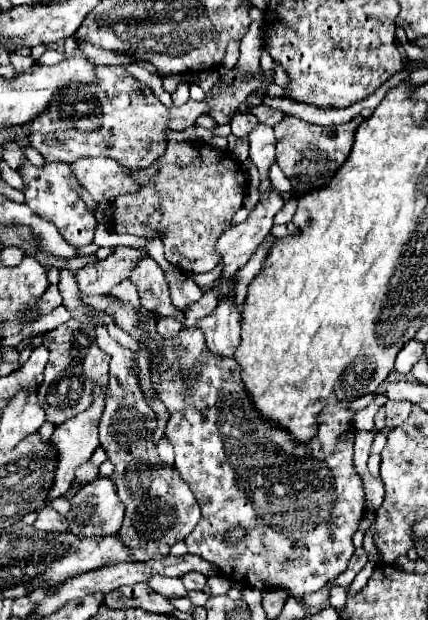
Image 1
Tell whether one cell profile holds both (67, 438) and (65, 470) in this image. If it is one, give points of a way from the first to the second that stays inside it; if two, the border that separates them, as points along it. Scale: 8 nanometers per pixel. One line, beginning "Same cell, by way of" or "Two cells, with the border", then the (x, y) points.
Same cell, by way of (68, 454)

